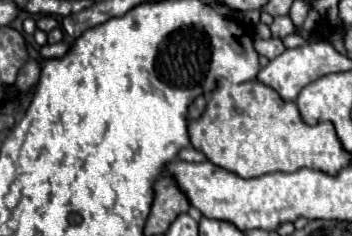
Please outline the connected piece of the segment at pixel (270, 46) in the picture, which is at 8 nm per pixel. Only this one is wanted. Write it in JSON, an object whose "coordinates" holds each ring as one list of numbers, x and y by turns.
{"coordinates":[[269,38,269,40,254,39,254,48,257,50,257,54,267,56,269,60,277,58,285,50,285,46,283,46,283,42,279,38]]}

